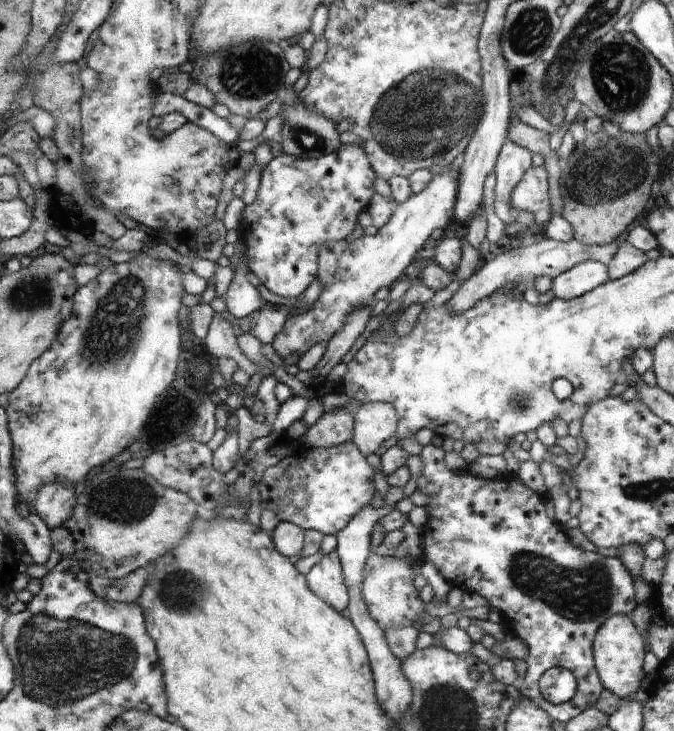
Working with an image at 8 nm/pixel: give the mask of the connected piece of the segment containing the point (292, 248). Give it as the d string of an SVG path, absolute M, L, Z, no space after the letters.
M342 144L342 148L338 152L330 152L316 159L303 159L296 158L295 156L281 153L272 158L266 168L264 168L259 180L258 192L256 200L244 207L242 214L242 220L239 226L239 235L242 244L244 244L245 254L247 255L249 262L249 272L254 276L254 280L258 283L264 284L268 290L274 294L278 294L284 298L296 298L314 282L316 278L316 260L319 260L318 248L324 244L324 242L338 242L338 240L344 240L352 234L352 230L356 228L356 222L358 222L358 214L362 210L366 210L368 206L368 200L371 199L373 193L376 193L376 174L372 172L373 168L370 168L371 164L368 164L368 158L366 154L362 152L364 147L355 146L352 144Z

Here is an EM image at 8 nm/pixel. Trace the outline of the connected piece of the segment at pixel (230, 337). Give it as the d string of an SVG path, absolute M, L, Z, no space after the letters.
M215 312L205 338L206 348L217 360L233 358L239 368L251 377L261 370L261 366L254 364L242 354L236 339L237 336L234 335L232 324L220 313Z

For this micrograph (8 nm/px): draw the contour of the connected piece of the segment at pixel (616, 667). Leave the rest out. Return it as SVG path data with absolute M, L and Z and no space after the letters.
M614 614L600 626L595 638L594 657L604 689L610 690L620 699L630 698L634 696L634 692L638 692L642 676L642 660L644 660L644 642L628 616Z

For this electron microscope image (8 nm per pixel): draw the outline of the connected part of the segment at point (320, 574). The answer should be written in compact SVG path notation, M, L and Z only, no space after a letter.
M336 550L324 554L306 575L307 585L339 612L349 603L341 562Z

